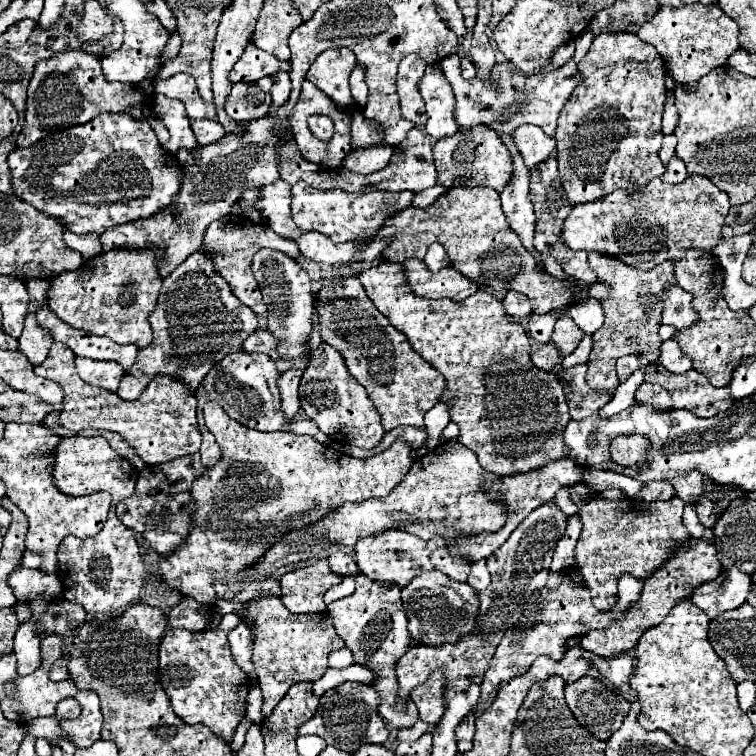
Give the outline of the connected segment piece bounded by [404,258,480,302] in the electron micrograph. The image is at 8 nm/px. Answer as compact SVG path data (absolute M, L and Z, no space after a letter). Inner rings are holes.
M414 258L404 262L404 272L412 292L422 298L452 298L460 302L480 290L480 284L468 280L452 266L432 274L422 260Z

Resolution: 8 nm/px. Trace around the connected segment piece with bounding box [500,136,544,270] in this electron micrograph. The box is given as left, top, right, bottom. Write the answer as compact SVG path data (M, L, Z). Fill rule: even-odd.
M500 136L504 144L508 144L512 162L514 162L514 176L510 184L504 188L500 194L502 198L502 210L506 214L506 222L512 232L516 232L524 244L524 248L534 256L536 268L542 270L542 254L534 248L534 226L536 226L536 216L530 204L530 194L528 194L528 184L530 184L530 170L522 164L522 156L518 156L518 150L514 148L514 142L510 136Z

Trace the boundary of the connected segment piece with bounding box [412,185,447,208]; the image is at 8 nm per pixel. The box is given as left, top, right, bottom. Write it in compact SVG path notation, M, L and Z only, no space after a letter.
M440 185L432 186L432 188L426 188L426 190L422 190L422 192L418 192L416 196L414 196L414 206L418 206L418 208L428 208L438 196L442 196L445 194L447 189Z

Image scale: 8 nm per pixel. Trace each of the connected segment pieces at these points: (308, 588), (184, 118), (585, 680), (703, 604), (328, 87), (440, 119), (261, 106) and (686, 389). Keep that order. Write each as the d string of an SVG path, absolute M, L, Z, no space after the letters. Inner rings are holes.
M320 560L308 568L282 576L282 604L294 614L326 612L322 596L328 588L340 584L342 578L328 568L328 560Z
M156 94L154 96L154 112L170 132L170 140L164 144L166 152L176 154L180 148L192 150L198 146L196 136L190 128L190 118L188 118L184 104L180 100Z
M582 676L580 680L566 684L564 694L566 694L566 704L570 706L576 720L600 740L608 740L622 726L630 710L630 702L624 696L610 692L600 678L592 678L592 676Z
M730 568L722 570L718 580L698 588L698 592L694 592L692 596L692 602L714 620L716 616L732 608L738 608L742 602L746 602L750 588L750 576L738 568Z
M330 48L322 52L310 66L306 78L324 90L334 102L348 104L352 100L348 78L356 66L356 54L348 48Z
M438 66L426 68L420 80L420 92L428 110L426 133L437 140L456 134L458 126L454 124L454 116L452 116L454 94L448 80L442 76L442 72L438 72Z
M262 78L254 84L234 84L226 100L226 112L238 122L250 122L258 116L264 116L272 104L270 88L274 78Z
M649 363L644 381L662 384L668 394L678 398L678 408L690 410L700 418L722 414L736 402L736 398L730 394L730 388L714 388L706 376L696 370L672 374L660 365Z

